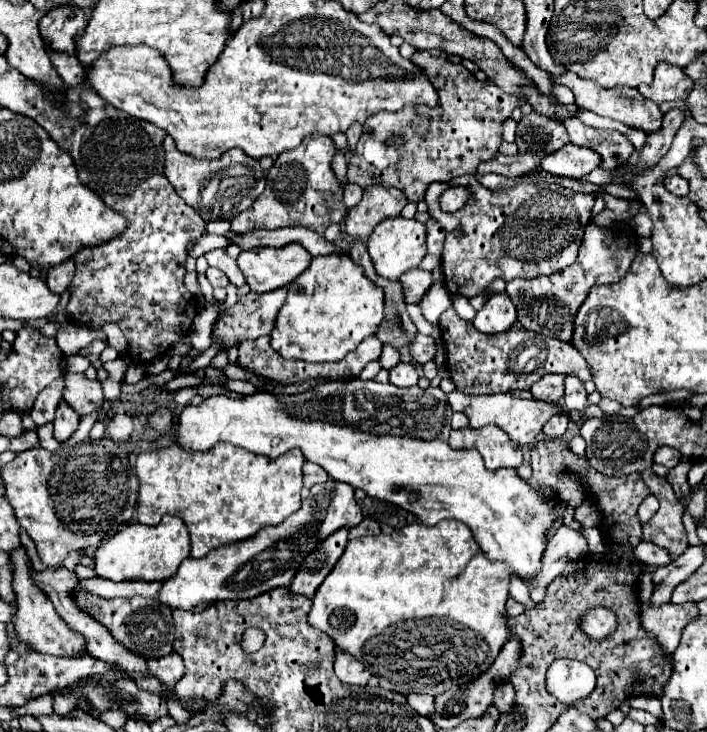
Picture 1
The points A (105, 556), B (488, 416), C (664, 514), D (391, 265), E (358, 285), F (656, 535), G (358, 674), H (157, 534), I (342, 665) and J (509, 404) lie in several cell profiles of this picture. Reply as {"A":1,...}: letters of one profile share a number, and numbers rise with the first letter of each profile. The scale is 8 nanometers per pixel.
{"A":1,"B":2,"C":3,"D":4,"E":5,"F":3,"G":6,"H":1,"I":6,"J":2}

